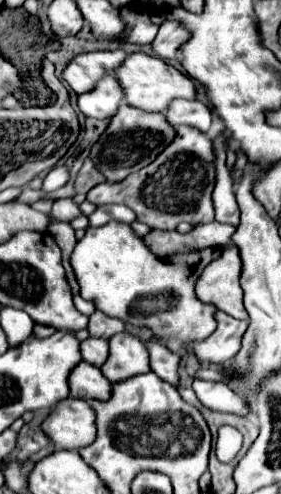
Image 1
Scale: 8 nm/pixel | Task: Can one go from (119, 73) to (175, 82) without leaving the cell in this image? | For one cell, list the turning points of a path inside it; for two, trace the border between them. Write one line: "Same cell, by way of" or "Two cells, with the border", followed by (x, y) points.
Same cell, by way of (147, 80)

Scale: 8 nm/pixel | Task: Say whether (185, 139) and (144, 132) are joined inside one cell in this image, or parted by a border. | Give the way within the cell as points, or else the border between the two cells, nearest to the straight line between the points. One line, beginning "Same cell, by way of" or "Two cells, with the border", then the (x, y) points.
Two cells, with the border (139, 172), (147, 165), (150, 165), (159, 156), (159, 153), (162, 153), (163, 149), (166, 149), (167, 145), (174, 141), (176, 135), (174, 126)

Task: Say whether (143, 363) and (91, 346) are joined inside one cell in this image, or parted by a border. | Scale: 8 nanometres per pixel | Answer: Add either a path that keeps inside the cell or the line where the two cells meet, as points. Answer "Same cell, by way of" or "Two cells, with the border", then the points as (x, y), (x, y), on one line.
Two cells, with the border (99, 367), (102, 367), (103, 363), (105, 363), (105, 361), (107, 360), (109, 352), (108, 340)

